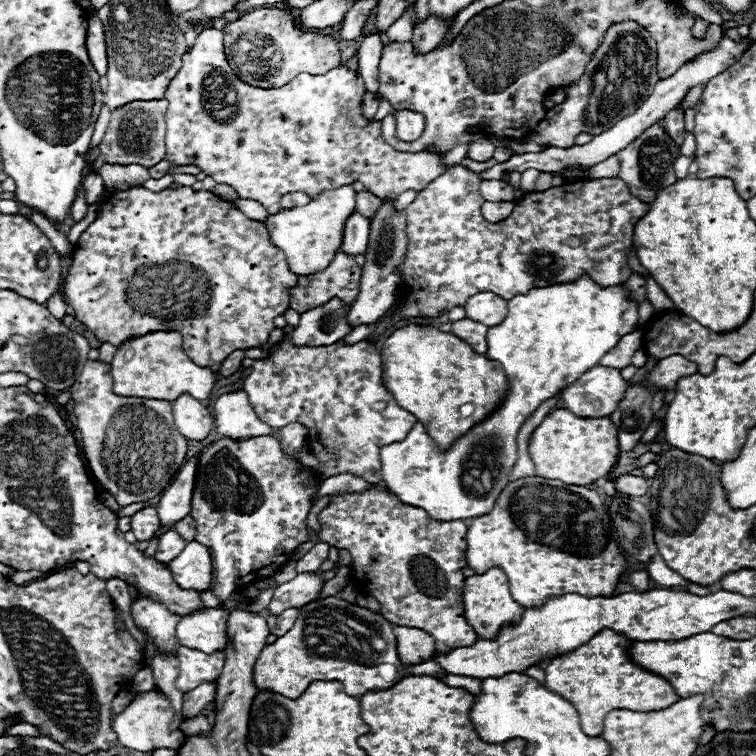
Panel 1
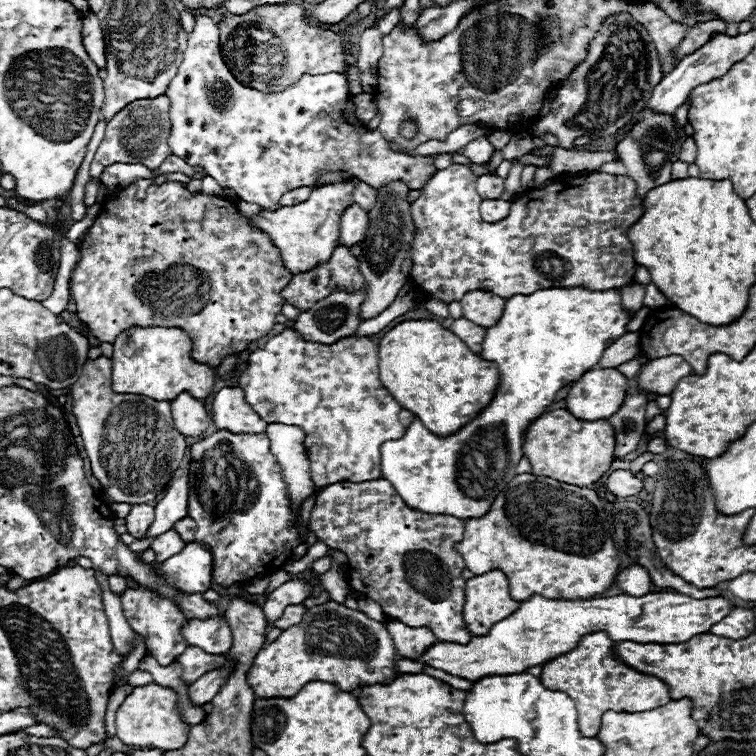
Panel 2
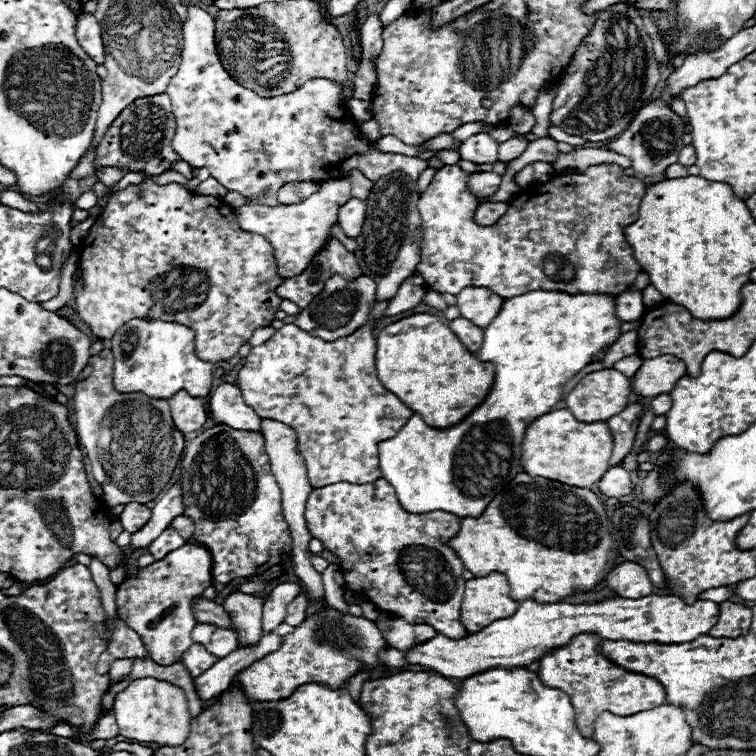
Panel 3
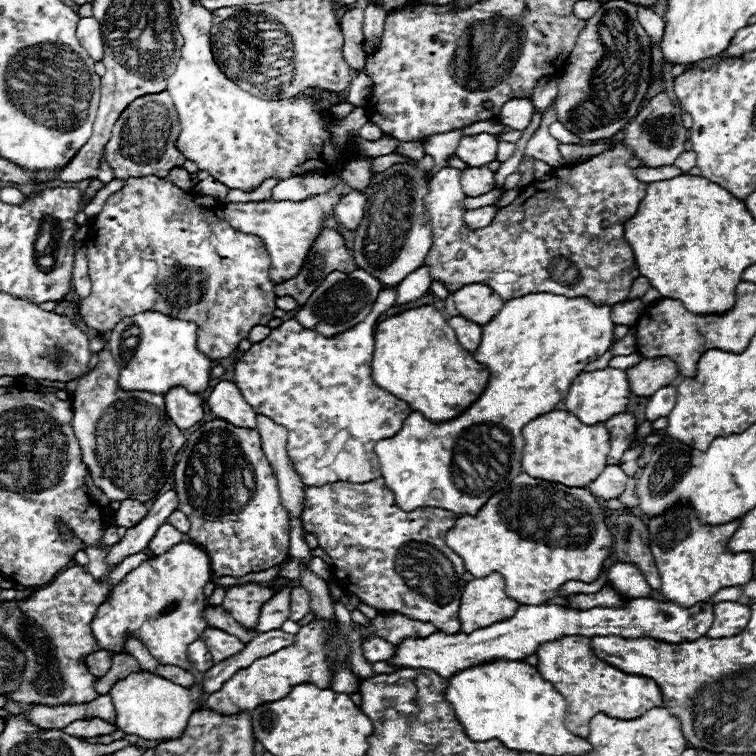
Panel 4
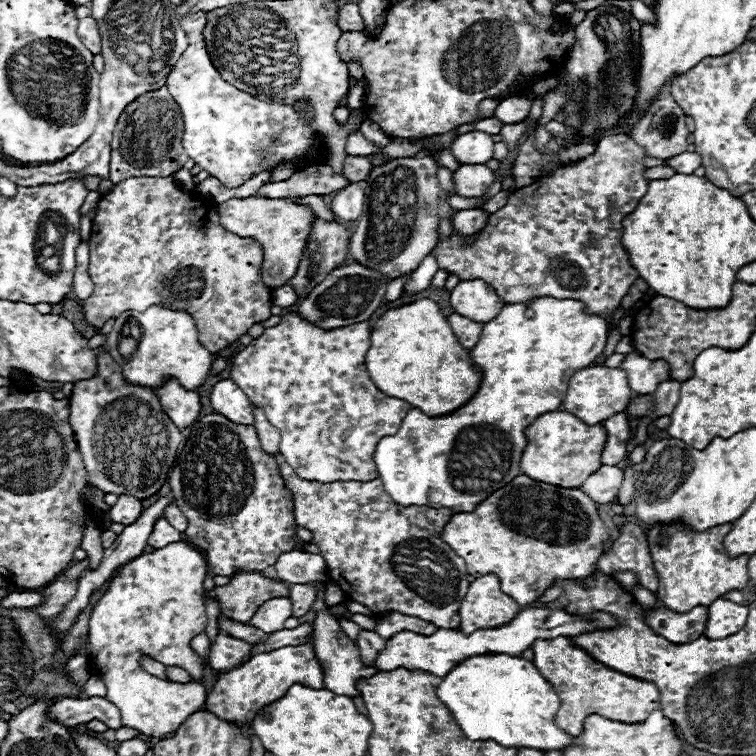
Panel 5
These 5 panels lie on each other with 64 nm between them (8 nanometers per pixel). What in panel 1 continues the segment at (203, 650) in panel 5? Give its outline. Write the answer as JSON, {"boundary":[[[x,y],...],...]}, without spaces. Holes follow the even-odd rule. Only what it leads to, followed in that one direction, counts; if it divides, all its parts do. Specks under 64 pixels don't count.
{"boundary":[[[178,648],[180,674],[176,678],[176,688],[186,694],[194,690],[200,682],[214,682],[220,678],[224,668],[224,652],[216,650],[212,654],[196,652],[192,648]]]}

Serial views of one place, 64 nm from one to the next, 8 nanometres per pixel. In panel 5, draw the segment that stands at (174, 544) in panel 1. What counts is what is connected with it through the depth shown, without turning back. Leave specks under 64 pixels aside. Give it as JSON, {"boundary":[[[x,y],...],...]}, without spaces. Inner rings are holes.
{"boundary":[[[160,518],[156,522],[156,528],[152,530],[152,536],[148,538],[148,544],[152,548],[164,548],[164,546],[168,546],[172,542],[178,542],[180,538],[182,538],[182,534],[174,526],[170,526],[166,522],[166,518]]]}

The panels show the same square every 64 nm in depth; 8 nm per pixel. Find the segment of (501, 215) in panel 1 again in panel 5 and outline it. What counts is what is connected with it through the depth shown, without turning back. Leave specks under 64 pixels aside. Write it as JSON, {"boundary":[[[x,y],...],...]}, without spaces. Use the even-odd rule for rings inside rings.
{"boundary":[[[484,208],[458,210],[456,216],[454,216],[454,228],[456,228],[456,232],[470,236],[470,234],[480,232],[486,226],[488,218],[490,218],[490,212],[486,212]]]}

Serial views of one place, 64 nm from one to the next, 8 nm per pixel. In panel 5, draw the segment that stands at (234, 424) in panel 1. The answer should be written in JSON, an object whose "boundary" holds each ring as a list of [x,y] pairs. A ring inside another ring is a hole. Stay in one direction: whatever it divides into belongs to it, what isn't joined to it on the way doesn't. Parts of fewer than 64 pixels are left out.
{"boundary":[[[220,380],[214,386],[210,394],[210,404],[218,414],[226,416],[234,424],[246,424],[246,426],[254,424],[252,404],[232,380]]]}

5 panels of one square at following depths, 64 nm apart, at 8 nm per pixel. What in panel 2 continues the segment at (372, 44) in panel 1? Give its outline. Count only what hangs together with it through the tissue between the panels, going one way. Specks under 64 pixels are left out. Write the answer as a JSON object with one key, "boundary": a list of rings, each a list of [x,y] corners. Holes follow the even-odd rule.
{"boundary":[[[368,28],[362,32],[360,52],[358,52],[358,70],[364,90],[372,92],[378,84],[378,60],[382,56],[382,34],[378,28]]]}

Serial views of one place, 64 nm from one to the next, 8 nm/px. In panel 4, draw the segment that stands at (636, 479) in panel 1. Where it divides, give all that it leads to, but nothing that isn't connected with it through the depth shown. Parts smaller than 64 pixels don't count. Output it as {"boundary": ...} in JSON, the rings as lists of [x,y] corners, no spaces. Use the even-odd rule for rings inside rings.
{"boundary":[[[606,466],[604,472],[592,484],[588,484],[588,490],[596,498],[618,498],[626,490],[626,480],[628,476],[620,466]]]}

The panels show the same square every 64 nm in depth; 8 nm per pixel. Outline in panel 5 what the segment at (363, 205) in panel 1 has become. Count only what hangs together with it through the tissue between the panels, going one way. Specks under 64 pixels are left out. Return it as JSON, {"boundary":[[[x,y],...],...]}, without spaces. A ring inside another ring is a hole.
{"boundary":[[[346,156],[342,174],[344,174],[344,178],[348,182],[362,182],[362,180],[366,180],[370,176],[372,168],[374,166],[372,166],[368,156]]]}

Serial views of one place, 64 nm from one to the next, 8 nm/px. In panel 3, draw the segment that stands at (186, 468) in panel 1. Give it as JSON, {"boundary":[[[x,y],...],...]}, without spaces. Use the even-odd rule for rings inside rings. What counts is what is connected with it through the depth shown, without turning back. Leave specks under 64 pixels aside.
{"boundary":[[[172,484],[166,490],[166,494],[152,506],[152,520],[148,520],[148,524],[140,532],[132,534],[130,546],[146,548],[152,540],[156,540],[156,536],[160,536],[160,532],[164,532],[164,528],[170,528],[176,516],[182,516],[182,514],[184,514],[182,486]]]}

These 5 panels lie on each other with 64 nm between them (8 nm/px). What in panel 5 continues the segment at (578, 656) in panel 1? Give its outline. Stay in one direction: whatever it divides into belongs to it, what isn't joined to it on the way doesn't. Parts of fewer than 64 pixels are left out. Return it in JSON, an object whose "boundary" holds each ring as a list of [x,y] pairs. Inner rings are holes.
{"boundary":[[[558,636],[552,640],[536,640],[532,650],[534,666],[552,684],[554,692],[560,696],[562,702],[560,712],[556,714],[556,724],[572,736],[580,736],[580,732],[584,730],[584,720],[590,714],[600,714],[610,720],[632,724],[646,720],[648,712],[660,708],[660,692],[656,684],[606,668],[580,646],[572,646],[570,638],[566,636]]]}

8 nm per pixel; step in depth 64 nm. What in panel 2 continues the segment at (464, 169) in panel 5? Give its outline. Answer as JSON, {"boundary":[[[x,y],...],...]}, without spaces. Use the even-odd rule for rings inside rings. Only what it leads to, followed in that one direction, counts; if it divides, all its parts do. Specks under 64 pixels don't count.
{"boundary":[[[482,174],[476,180],[476,190],[478,194],[486,200],[496,200],[496,196],[502,196],[504,192],[504,180],[500,176],[492,176],[492,174]]]}

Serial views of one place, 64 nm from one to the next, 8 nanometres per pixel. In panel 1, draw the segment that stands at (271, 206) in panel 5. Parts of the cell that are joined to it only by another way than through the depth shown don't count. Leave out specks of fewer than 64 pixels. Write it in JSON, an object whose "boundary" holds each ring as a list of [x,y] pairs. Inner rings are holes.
{"boundary":[[[344,186],[332,192],[324,192],[306,206],[282,210],[276,216],[270,216],[264,224],[272,236],[272,244],[286,254],[290,272],[298,276],[308,276],[312,272],[324,270],[332,262],[332,258],[342,246],[346,220],[354,210],[356,210],[356,192],[352,186]]]}

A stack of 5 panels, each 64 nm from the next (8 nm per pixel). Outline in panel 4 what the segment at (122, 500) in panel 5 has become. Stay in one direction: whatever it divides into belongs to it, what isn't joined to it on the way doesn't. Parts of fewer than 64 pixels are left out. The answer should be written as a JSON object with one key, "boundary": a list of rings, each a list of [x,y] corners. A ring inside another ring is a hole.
{"boundary":[[[122,500],[120,502],[120,510],[116,510],[114,514],[114,522],[118,526],[124,526],[124,528],[132,528],[136,526],[144,516],[148,514],[148,508],[138,502],[138,500]]]}

